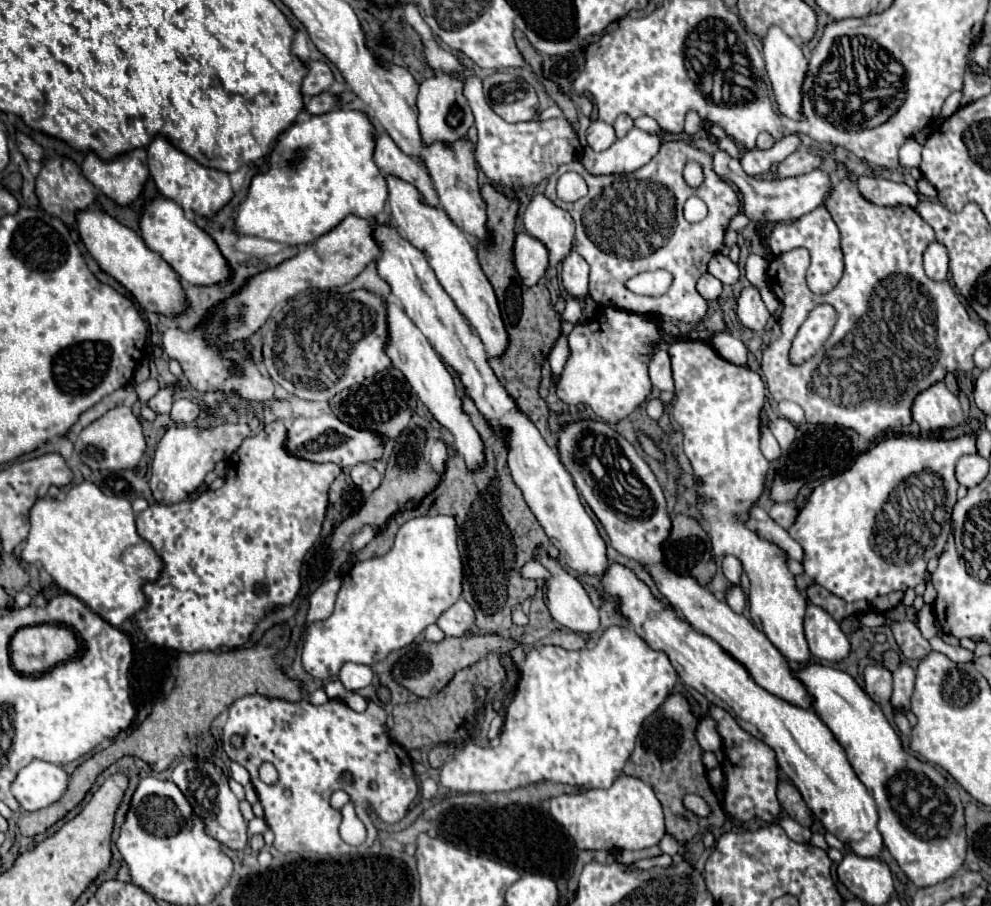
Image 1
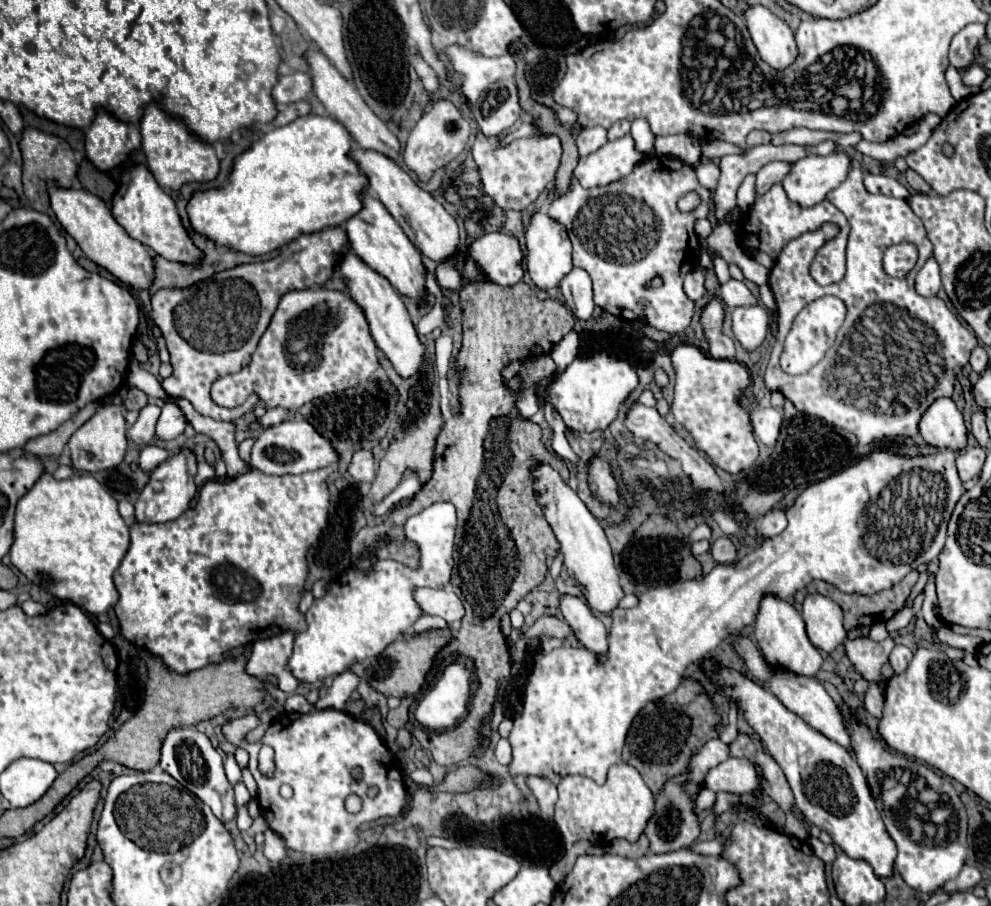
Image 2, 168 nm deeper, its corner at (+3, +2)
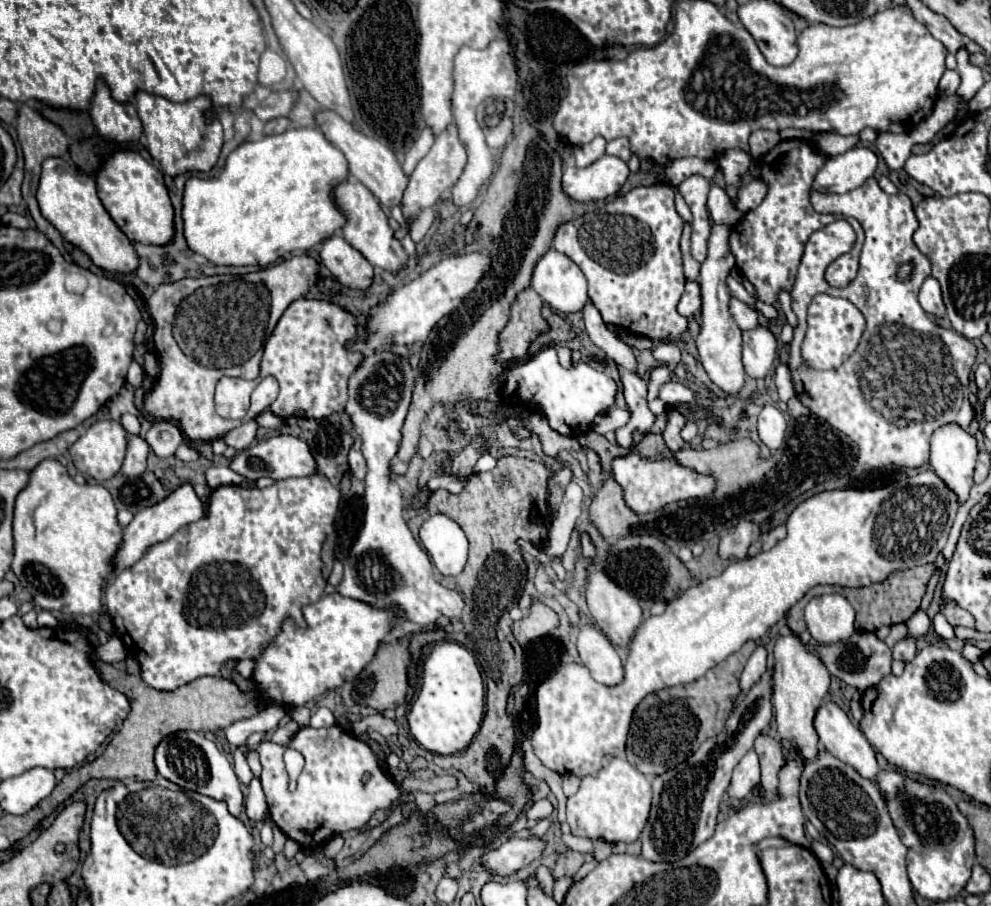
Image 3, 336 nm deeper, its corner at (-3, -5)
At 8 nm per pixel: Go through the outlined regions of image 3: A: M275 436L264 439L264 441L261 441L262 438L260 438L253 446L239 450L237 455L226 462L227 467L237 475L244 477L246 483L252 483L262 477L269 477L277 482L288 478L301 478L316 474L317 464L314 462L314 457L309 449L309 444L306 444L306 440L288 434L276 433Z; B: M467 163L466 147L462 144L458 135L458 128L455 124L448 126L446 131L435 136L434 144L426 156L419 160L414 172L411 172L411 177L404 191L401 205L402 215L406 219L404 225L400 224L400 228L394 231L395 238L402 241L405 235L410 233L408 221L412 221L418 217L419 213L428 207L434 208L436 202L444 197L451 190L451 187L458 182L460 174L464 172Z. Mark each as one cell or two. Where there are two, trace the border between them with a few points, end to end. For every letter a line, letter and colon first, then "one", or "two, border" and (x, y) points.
A: one
B: one

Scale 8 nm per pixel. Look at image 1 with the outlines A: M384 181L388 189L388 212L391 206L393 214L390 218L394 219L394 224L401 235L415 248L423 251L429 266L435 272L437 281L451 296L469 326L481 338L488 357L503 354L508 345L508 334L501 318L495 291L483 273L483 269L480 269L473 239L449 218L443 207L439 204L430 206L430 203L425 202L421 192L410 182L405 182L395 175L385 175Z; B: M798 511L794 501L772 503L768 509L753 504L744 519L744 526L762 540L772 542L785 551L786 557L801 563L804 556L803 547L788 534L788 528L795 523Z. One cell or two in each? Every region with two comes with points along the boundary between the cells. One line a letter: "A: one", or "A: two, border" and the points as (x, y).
A: one
B: two, border (767, 509), (768, 515), (787, 530)

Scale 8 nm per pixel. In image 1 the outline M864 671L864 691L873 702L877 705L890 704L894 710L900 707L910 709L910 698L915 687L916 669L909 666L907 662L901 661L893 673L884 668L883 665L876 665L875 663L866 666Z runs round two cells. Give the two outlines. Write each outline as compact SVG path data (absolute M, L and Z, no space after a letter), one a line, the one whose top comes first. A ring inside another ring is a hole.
M901 661L892 676L893 687L890 706L894 710L900 707L910 709L910 698L915 687L916 669L909 666L907 662Z
M871 663L864 669L864 691L877 705L890 704L893 676L883 665Z

